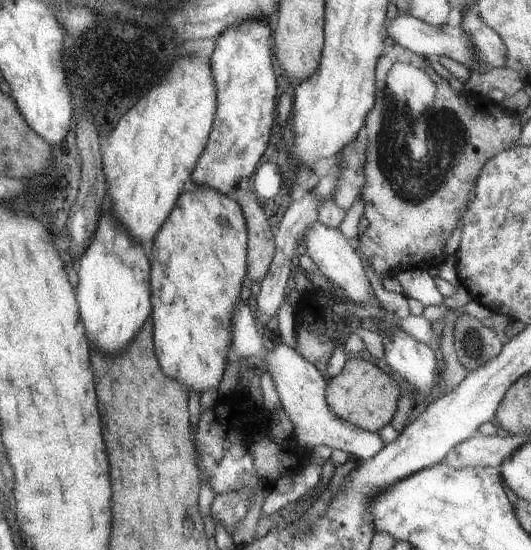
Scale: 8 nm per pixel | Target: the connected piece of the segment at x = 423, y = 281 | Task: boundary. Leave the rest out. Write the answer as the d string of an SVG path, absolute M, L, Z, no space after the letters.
M427 266L401 268L395 270L393 276L401 285L403 296L419 301L423 307L439 305L444 299L437 291L434 277L428 274Z

